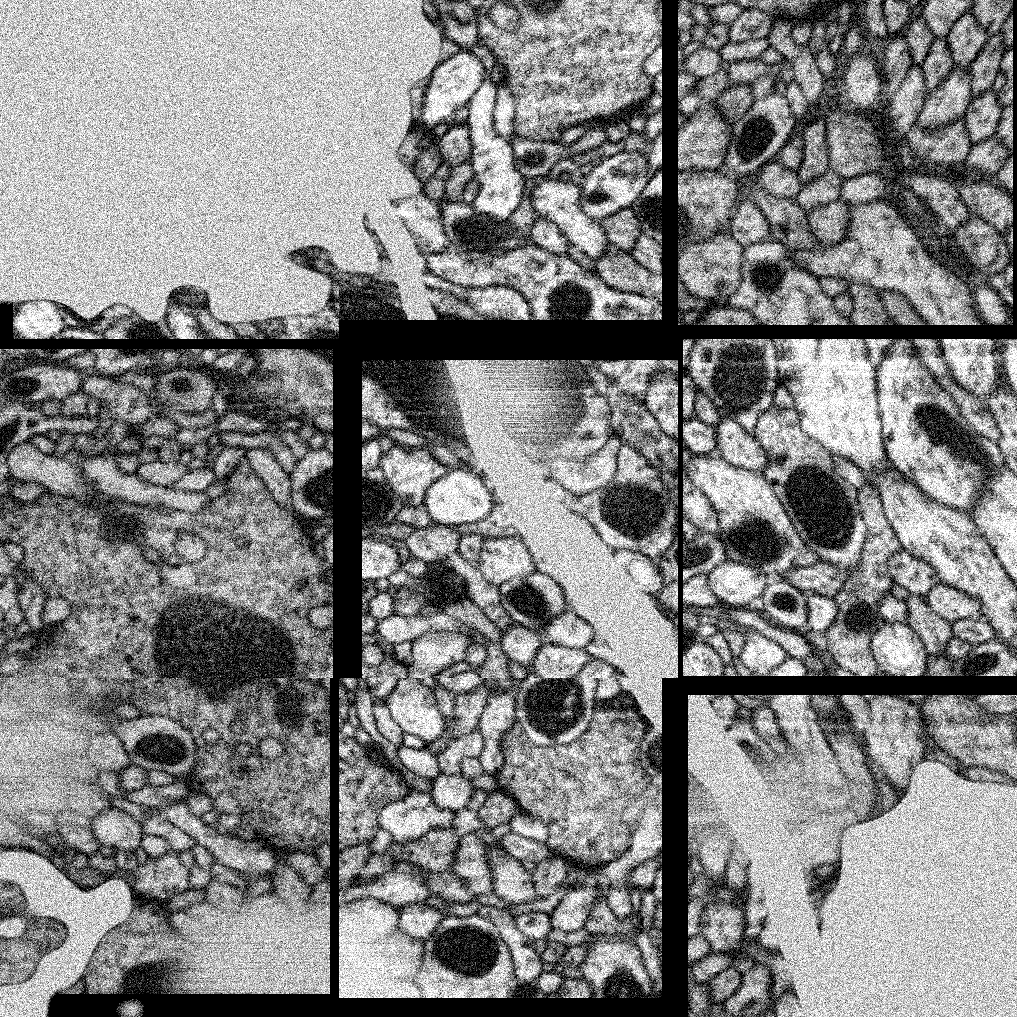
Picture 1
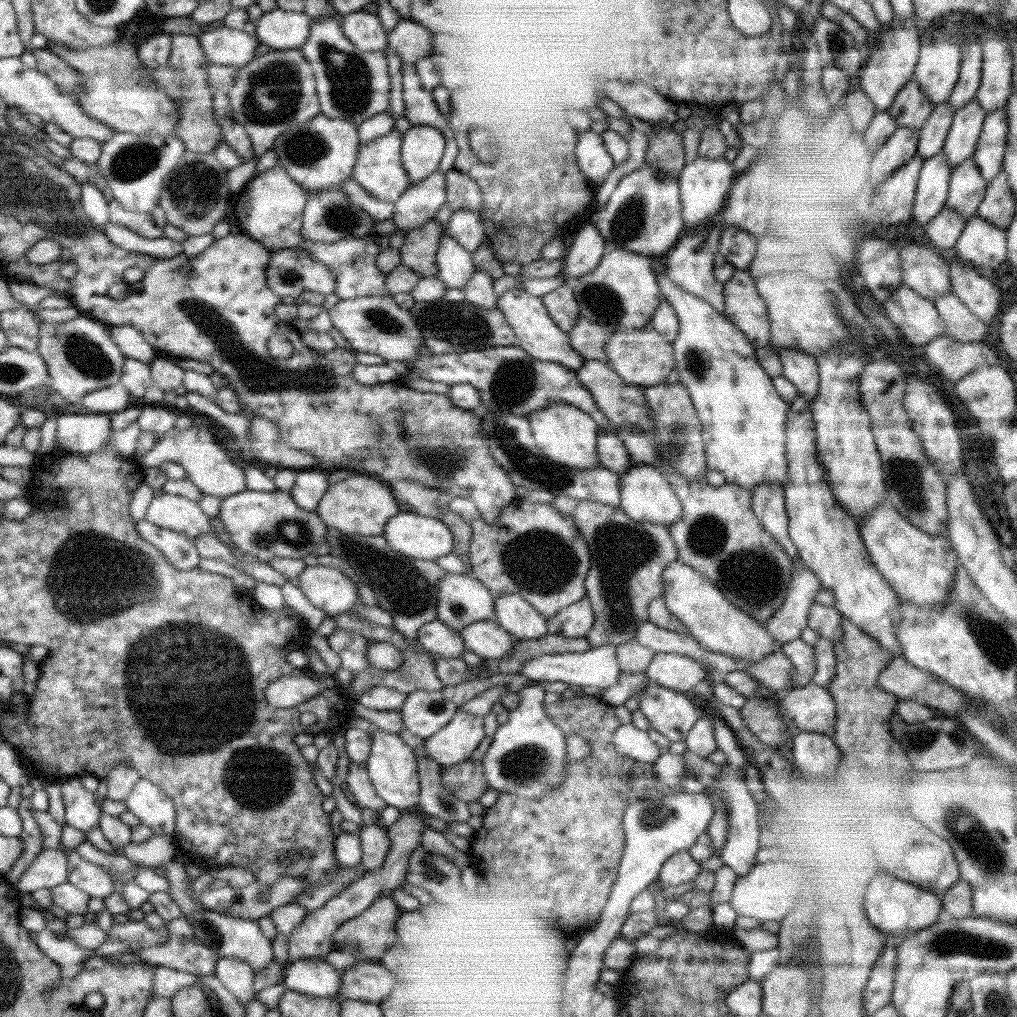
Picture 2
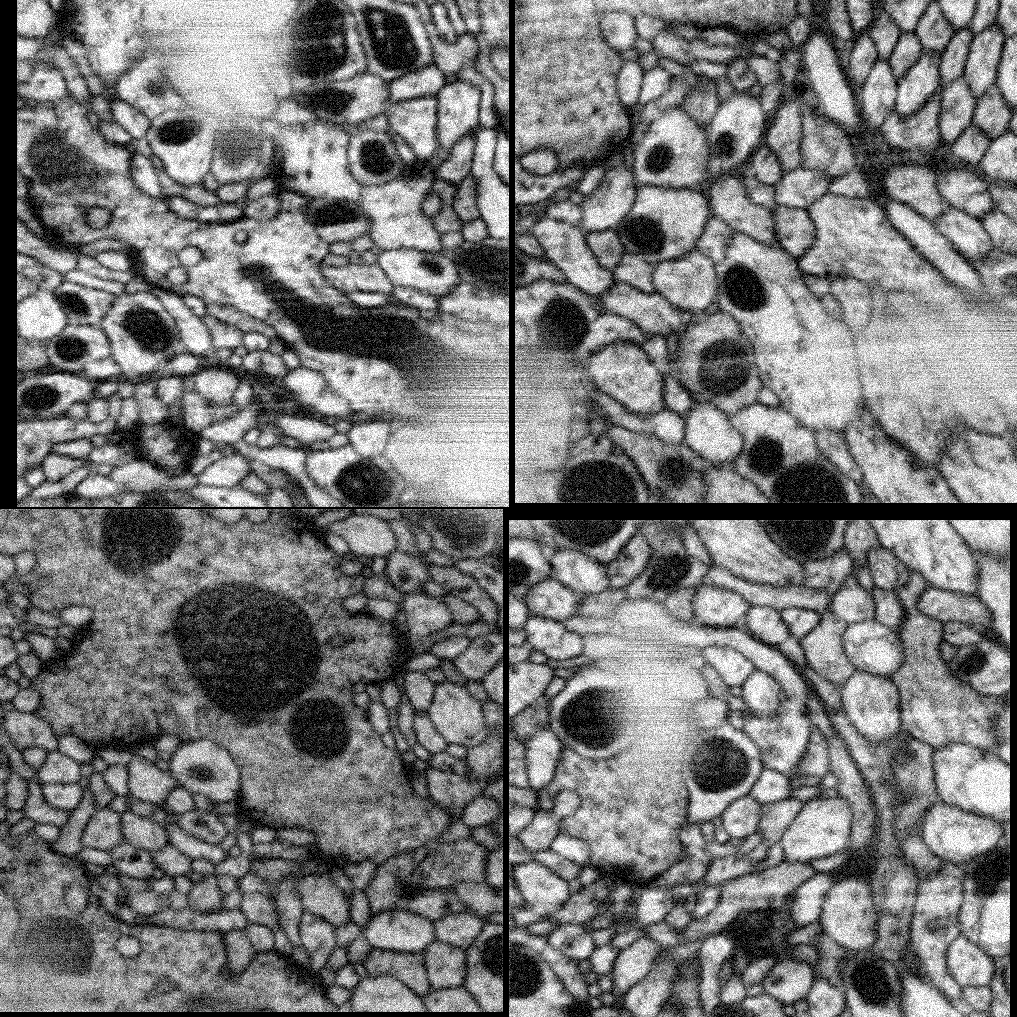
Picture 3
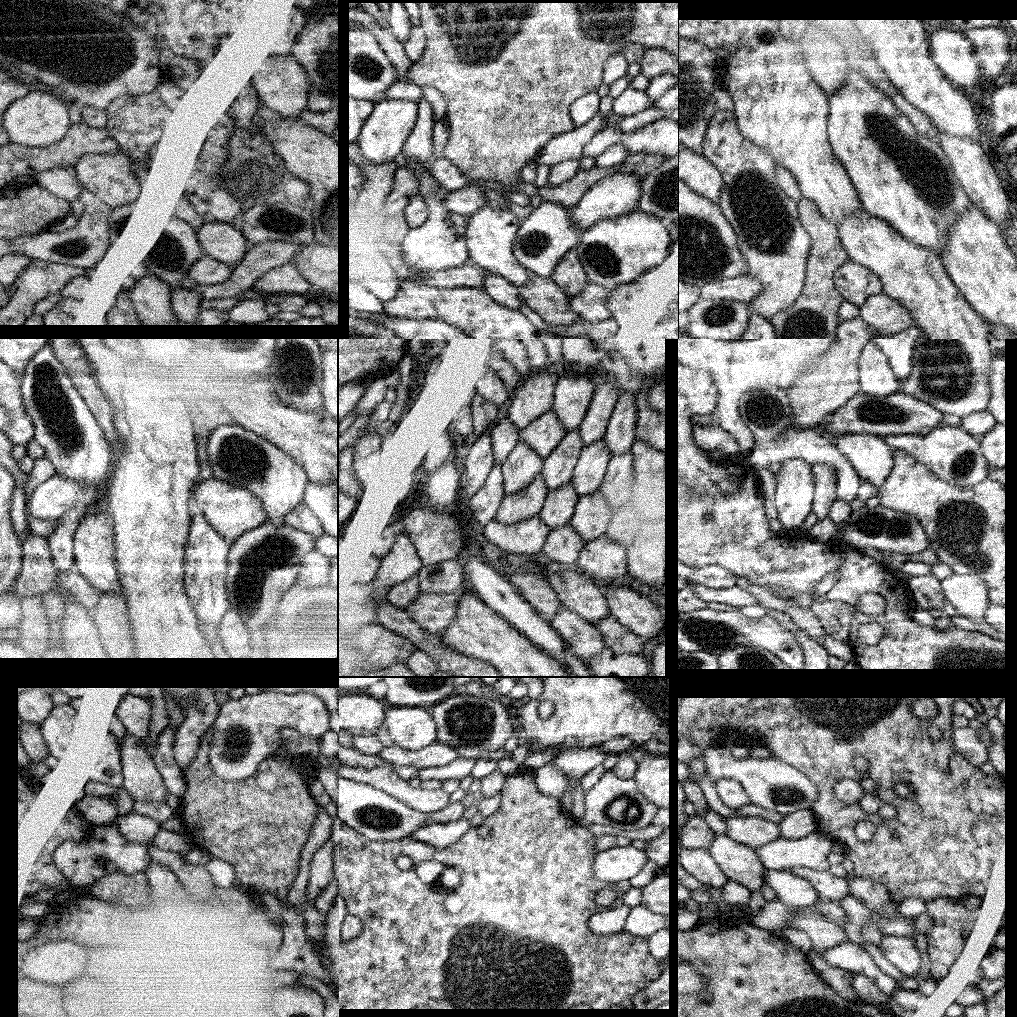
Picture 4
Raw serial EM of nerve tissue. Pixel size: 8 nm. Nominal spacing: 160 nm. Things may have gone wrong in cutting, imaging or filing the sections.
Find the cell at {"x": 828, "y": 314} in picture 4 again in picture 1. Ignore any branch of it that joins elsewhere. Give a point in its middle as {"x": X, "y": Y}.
{"x": 850, "y": 643}

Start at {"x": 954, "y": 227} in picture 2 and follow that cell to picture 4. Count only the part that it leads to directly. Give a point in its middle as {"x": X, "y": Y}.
{"x": 564, "y": 545}

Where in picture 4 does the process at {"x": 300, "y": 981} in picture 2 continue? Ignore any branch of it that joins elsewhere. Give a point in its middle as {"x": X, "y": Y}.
{"x": 57, "y": 964}

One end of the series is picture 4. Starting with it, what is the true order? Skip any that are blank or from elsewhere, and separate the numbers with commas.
4, 1, 3, 2

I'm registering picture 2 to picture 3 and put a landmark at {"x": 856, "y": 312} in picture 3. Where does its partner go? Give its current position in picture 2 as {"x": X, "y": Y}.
{"x": 811, "y": 397}

